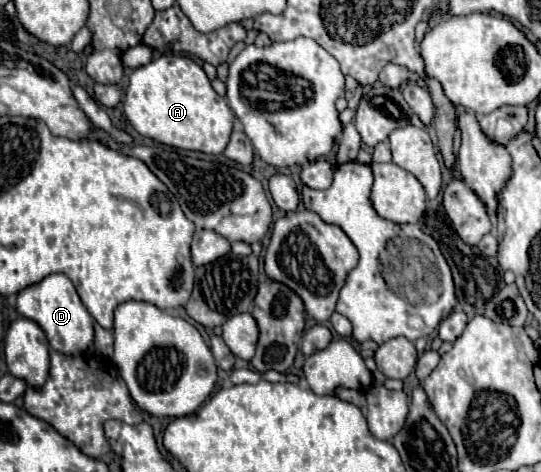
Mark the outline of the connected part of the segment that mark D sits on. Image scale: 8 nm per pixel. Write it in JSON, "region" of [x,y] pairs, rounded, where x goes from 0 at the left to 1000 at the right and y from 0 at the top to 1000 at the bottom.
{"region":[[[94,581],[83,593],[76,593],[65,606],[46,610],[31,623],[31,653],[35,665],[65,678],[79,703],[87,708],[87,720],[98,742],[124,746],[124,754],[146,754],[161,746],[172,729],[172,674],[161,661],[161,653],[150,644],[150,631],[131,602],[131,593],[120,581]]]}

